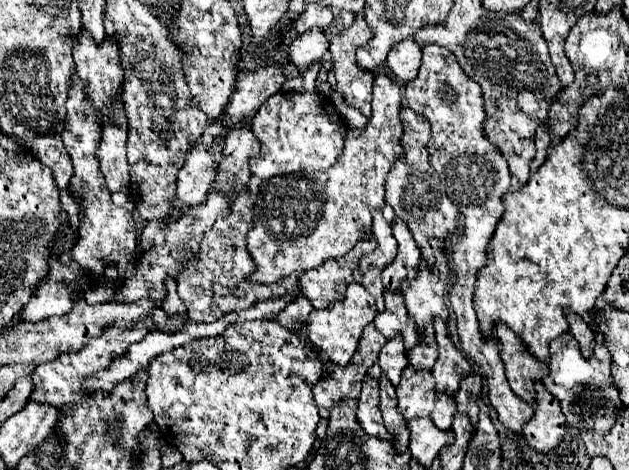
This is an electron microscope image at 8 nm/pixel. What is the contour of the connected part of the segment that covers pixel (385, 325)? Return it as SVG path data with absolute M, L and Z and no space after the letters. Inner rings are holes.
M386 289L384 301L386 301L386 309L384 313L376 315L374 319L376 327L380 329L380 333L384 333L386 339L392 339L394 335L402 335L404 347L412 349L412 345L418 343L418 329L416 329L416 323L408 317L402 293Z

